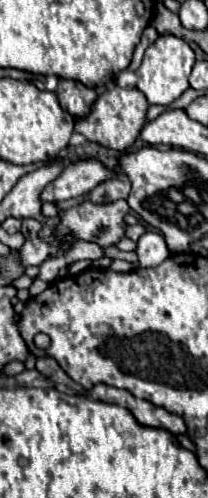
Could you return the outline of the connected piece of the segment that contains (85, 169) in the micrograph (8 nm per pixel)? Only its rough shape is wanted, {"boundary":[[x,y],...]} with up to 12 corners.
{"boundary":[[94,159],[70,163],[40,201],[60,203],[116,177]]}

